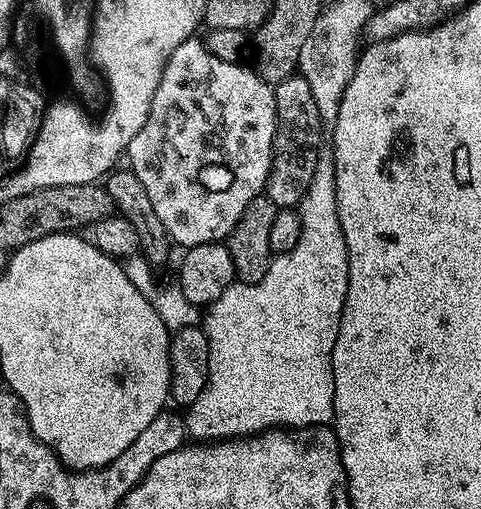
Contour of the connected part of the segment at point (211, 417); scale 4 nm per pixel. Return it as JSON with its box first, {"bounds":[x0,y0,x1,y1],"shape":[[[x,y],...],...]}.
{"bounds":[184,159,348,442],"shape":[[[321,159],[320,165],[314,170],[314,178],[310,182],[310,190],[302,198],[298,206],[302,234],[298,234],[298,246],[294,250],[273,255],[272,264],[266,270],[266,278],[257,284],[241,284],[234,282],[213,304],[207,305],[208,317],[202,321],[202,327],[208,339],[208,377],[202,394],[193,404],[187,405],[184,416],[184,426],[187,435],[196,442],[215,442],[229,438],[250,436],[257,432],[269,430],[295,430],[298,428],[311,428],[313,426],[328,426],[332,424],[334,414],[334,374],[332,373],[332,351],[334,342],[338,338],[340,319],[346,298],[348,285],[348,251],[344,242],[344,235],[338,222],[336,209],[336,171],[331,159]]]}

